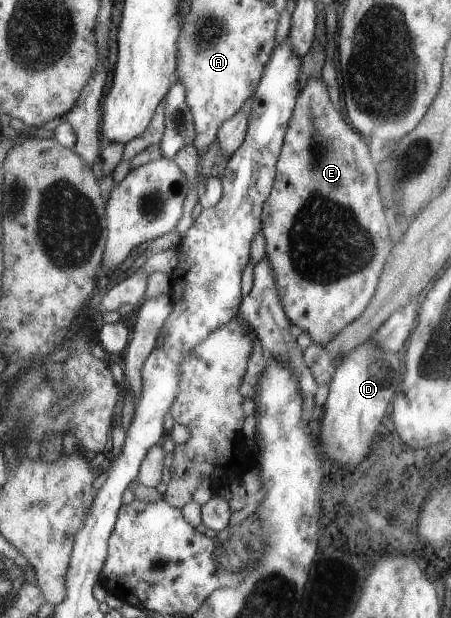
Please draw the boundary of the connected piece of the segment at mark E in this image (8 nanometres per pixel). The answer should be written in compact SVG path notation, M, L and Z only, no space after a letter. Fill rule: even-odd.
M309 79L305 87L301 89L301 92L296 95L292 117L289 118L288 130L285 131L284 146L281 147L281 153L276 162L275 183L272 186L271 193L268 195L267 201L264 202L261 231L264 239L264 255L271 266L276 292L278 293L283 311L291 326L294 329L299 327L301 331L305 331L309 335L310 341L318 346L325 346L348 323L351 323L363 313L365 306L368 305L372 299L372 295L375 293L376 286L379 285L384 263L392 250L391 239L389 239L387 231L388 213L385 211L383 203L381 203L377 176L375 175L375 165L369 159L367 147L361 141L359 133L355 133L349 127L349 123L345 123L345 120L341 119L341 115L333 108L329 97L327 97L325 83Z

